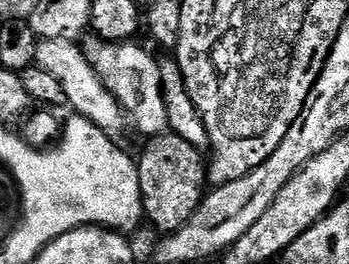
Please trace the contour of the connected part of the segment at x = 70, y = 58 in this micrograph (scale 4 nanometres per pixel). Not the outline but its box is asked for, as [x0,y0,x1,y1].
[35,39,127,135]

